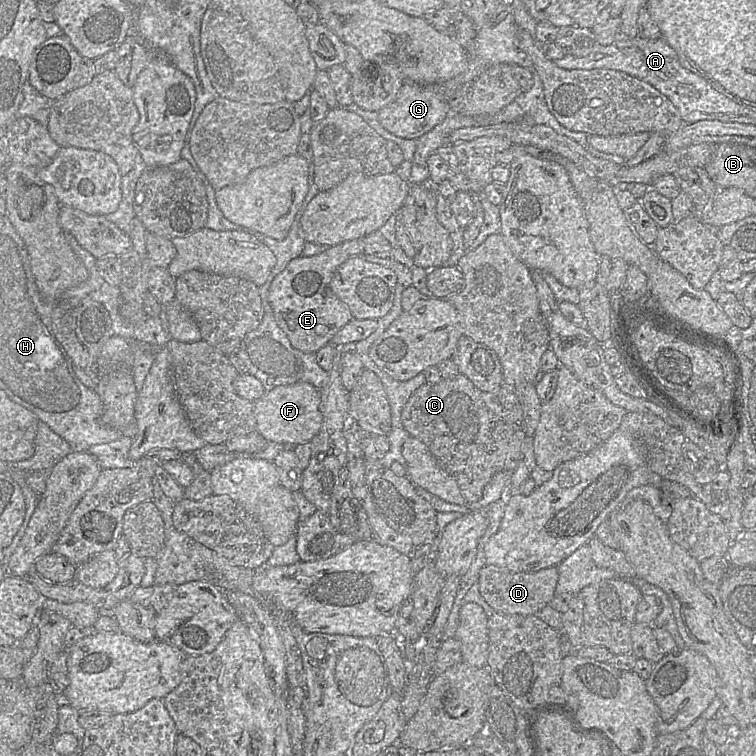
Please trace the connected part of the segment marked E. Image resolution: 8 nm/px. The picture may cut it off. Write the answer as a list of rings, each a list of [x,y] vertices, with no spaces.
[[[364,238],[345,241],[319,254],[292,259],[274,278],[268,291],[268,302],[278,326],[288,336],[294,348],[316,353],[330,344],[334,335],[353,319],[348,306],[333,293],[330,282],[342,263],[351,257],[364,255],[363,252]]]

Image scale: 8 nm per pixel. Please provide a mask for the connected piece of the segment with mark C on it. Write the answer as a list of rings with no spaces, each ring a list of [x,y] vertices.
[[[458,373],[437,383],[425,382],[417,388],[402,410],[402,424],[410,435],[420,439],[437,459],[440,466],[452,476],[466,502],[479,501],[486,485],[501,471],[513,473],[521,460],[526,437],[523,410],[514,386],[502,384],[497,390],[484,392],[465,375]]]

